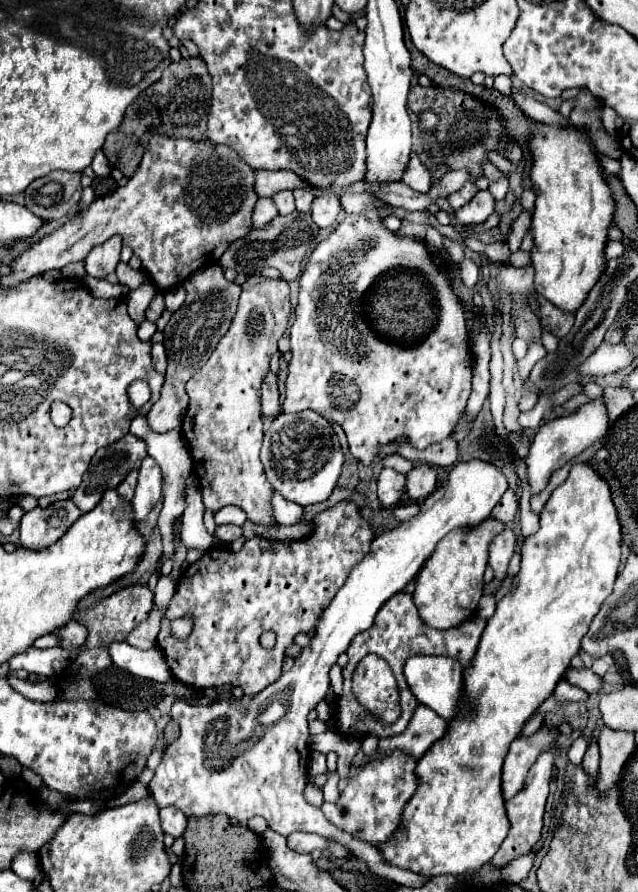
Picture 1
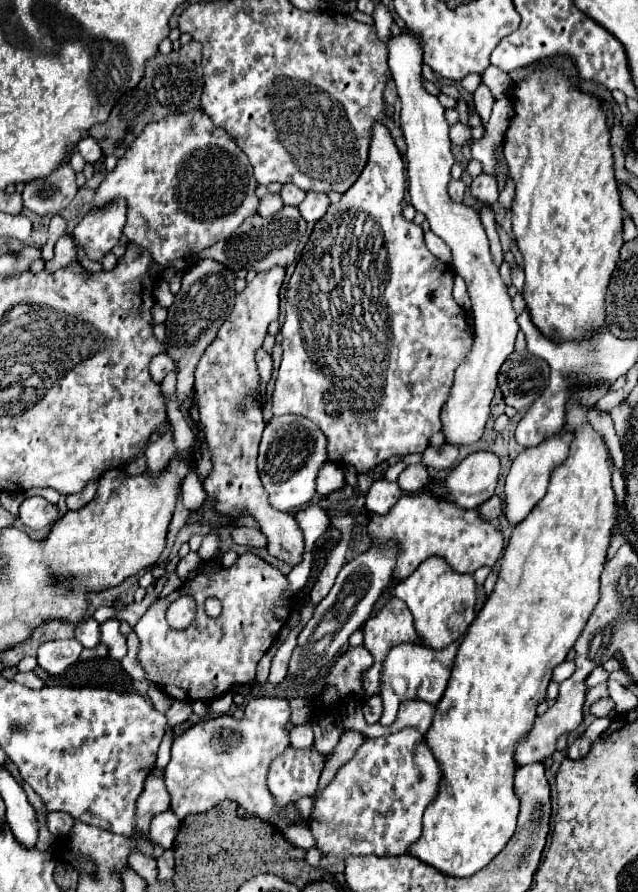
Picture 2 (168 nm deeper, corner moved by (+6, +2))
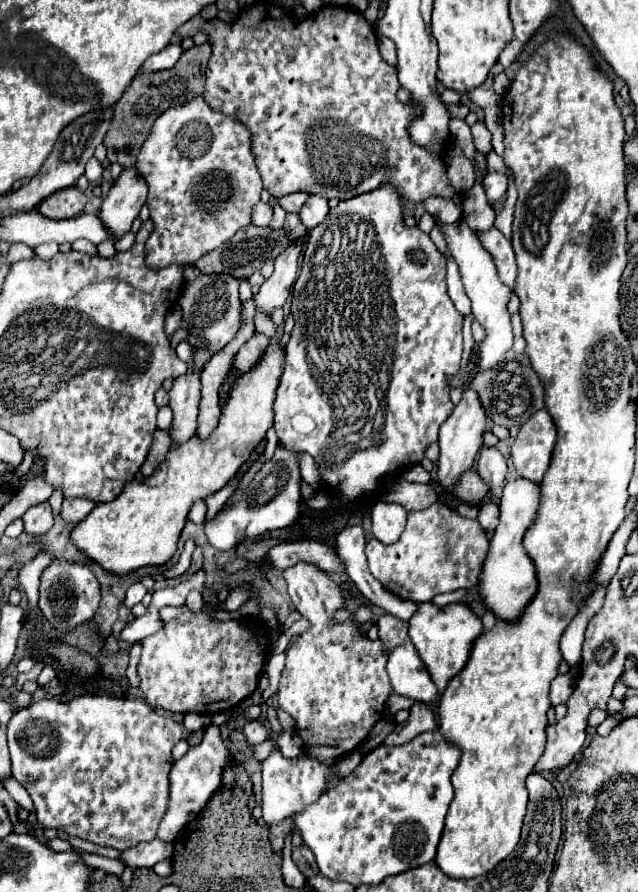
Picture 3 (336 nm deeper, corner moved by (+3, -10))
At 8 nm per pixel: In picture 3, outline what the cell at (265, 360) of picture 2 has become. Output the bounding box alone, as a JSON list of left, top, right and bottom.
[234,333,270,373]

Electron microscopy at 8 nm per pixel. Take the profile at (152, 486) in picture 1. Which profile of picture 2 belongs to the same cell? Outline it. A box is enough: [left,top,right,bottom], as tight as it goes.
[145,421,175,473]

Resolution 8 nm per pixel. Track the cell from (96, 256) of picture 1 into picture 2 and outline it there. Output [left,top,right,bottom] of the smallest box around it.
[73,201,125,261]

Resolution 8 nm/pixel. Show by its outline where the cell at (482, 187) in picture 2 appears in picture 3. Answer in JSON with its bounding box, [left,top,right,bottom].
[482,173,508,205]

